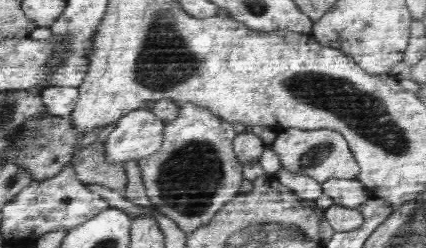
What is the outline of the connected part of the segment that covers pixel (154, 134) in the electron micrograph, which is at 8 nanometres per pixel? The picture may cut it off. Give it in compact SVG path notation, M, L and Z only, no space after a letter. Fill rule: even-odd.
M149 107L129 112L109 133L105 141L106 157L124 165L127 160L138 161L155 153L163 141L164 125L165 121L153 114Z

